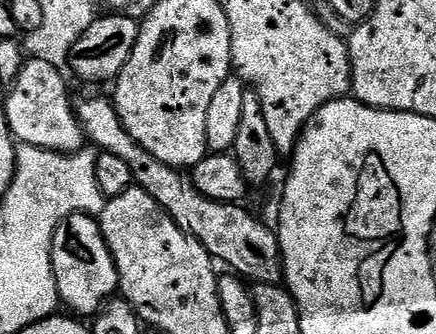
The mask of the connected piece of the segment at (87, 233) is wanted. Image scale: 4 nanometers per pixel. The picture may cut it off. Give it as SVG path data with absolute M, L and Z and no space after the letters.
M72 213L57 227L52 240L52 273L56 277L61 302L65 306L68 304L76 315L99 313L105 301L119 290L120 275L95 216Z

